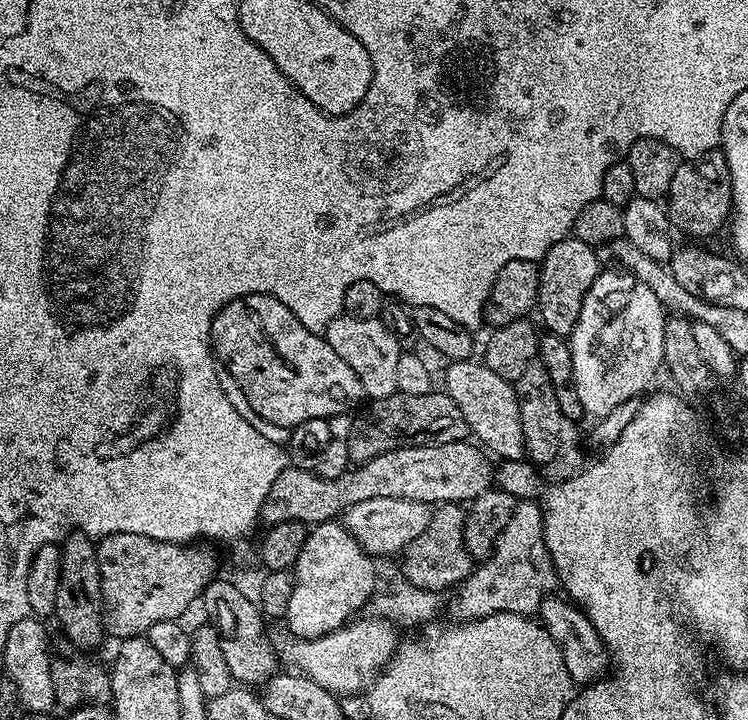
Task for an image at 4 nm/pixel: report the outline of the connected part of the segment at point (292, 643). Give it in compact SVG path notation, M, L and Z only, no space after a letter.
M387 618L360 619L353 619L344 627L313 640L299 640L294 635L284 634L280 641L275 641L274 647L279 659L289 664L285 664L289 669L310 677L318 682L318 686L324 686L337 697L345 698L360 691L363 693L371 688L377 676L391 662L398 647L398 639L397 625L393 621Z

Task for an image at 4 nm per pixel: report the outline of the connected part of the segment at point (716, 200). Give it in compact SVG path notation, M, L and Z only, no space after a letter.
M723 151L707 152L685 159L670 182L666 209L671 227L688 236L712 236L729 223L732 215L732 179Z

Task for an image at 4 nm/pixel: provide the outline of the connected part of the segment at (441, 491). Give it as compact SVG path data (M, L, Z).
M463 439L390 450L386 454L371 456L365 464L348 467L338 474L338 478L322 478L314 470L307 472L285 466L274 486L270 486L266 502L262 502L260 520L268 526L278 522L302 522L306 526L324 524L341 517L357 502L366 502L370 498L410 498L410 502L429 506L471 502L478 494L493 487L494 469L485 449L468 443Z

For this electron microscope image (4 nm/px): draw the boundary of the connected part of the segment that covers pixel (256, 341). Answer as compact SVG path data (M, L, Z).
M266 292L239 296L231 300L212 320L212 351L215 359L230 370L230 378L238 382L238 390L246 394L246 402L250 407L262 414L266 422L274 422L274 426L292 429L298 422L310 422L310 418L328 420L332 416L340 416L348 412L359 400L365 399L362 384L358 376L334 349L328 345L319 332L306 330L302 322L278 298Z

